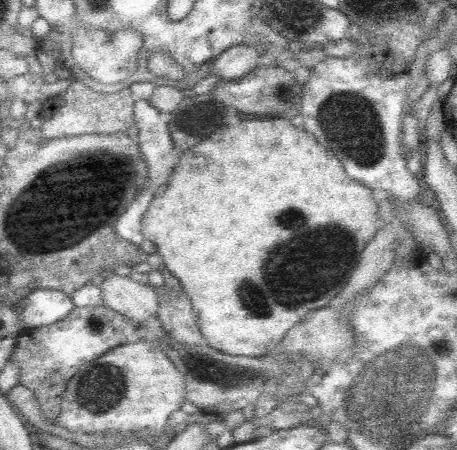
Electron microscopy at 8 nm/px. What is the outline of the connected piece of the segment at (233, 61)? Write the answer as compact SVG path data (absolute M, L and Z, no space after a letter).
M240 45L230 47L216 57L210 72L218 79L233 81L248 75L252 69L261 65L260 62L261 53L258 48Z

